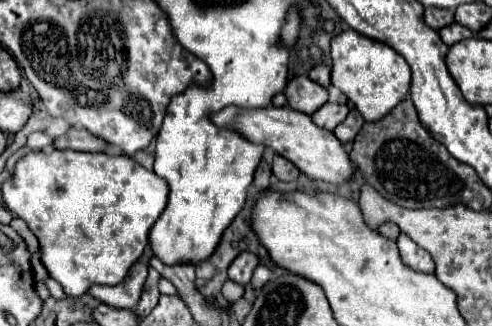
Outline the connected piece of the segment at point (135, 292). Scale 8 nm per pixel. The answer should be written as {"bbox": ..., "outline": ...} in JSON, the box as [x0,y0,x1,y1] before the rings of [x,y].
{"bbox":[89,261,147,309],"outline":[[[137,261],[129,275],[125,277],[123,283],[115,285],[115,287],[107,287],[107,285],[95,285],[89,293],[93,297],[97,297],[99,301],[117,307],[117,309],[135,309],[135,305],[139,303],[143,285],[147,279],[147,265],[143,261]]]}

